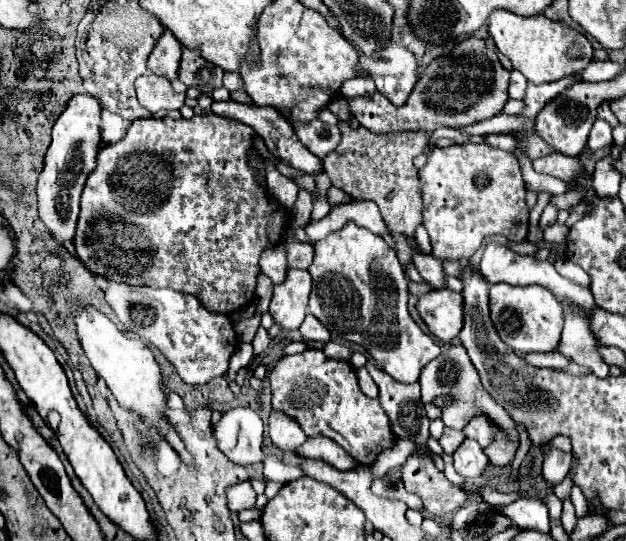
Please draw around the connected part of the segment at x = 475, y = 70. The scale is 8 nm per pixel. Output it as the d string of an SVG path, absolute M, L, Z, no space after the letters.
M462 39L448 53L434 59L422 73L414 91L402 107L394 107L386 97L374 93L372 99L356 97L348 99L354 117L362 127L376 135L394 131L424 131L432 133L438 127L460 129L466 125L480 123L494 115L500 115L508 101L508 79L510 73L500 65L498 55L482 39Z

